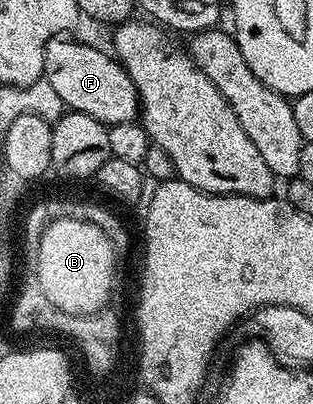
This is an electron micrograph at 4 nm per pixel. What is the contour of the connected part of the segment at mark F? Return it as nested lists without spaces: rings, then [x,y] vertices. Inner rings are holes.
[[[59,36],[46,45],[44,80],[52,84],[67,111],[78,110],[84,116],[92,116],[92,120],[100,120],[108,128],[135,121],[140,114],[136,84],[132,84],[117,57],[106,55],[94,46],[81,46],[78,42],[66,40]]]

